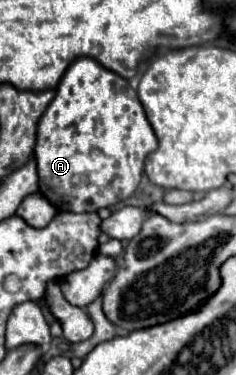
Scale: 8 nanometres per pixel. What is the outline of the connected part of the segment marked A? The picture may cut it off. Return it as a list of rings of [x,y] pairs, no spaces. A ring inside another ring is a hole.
[[[82,56],[70,64],[62,76],[56,96],[38,122],[38,140],[34,156],[38,162],[40,192],[58,208],[68,212],[96,212],[126,200],[138,186],[144,160],[158,146],[156,134],[148,124],[146,112],[136,90],[126,78],[100,66],[98,60]]]

